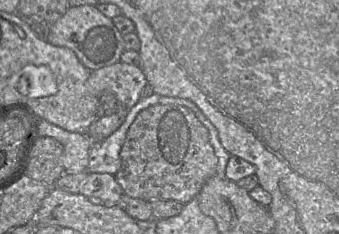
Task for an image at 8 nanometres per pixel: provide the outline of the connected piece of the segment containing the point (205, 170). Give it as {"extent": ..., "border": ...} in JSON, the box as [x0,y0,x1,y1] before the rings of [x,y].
{"extent":[115,104,218,204],"border":[[[156,104],[140,111],[130,125],[120,152],[121,166],[115,175],[123,194],[145,201],[175,200],[187,204],[196,198],[205,183],[217,175],[218,158],[208,130],[192,110],[180,105]]]}

